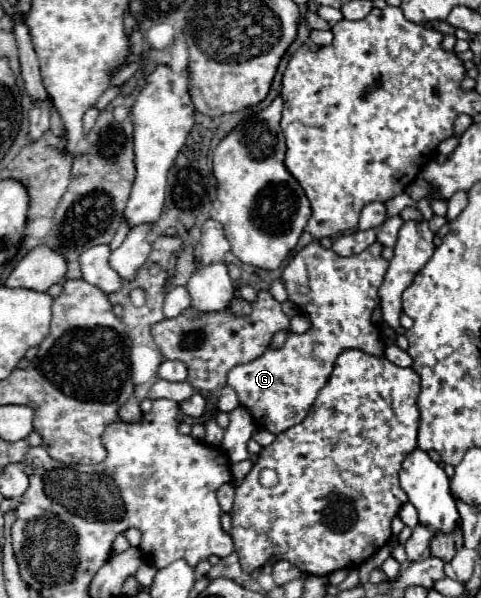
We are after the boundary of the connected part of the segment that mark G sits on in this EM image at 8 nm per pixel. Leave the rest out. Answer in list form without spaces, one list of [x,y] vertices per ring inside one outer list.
[[[317,243],[303,247],[283,269],[281,281],[289,301],[307,315],[311,327],[303,335],[289,333],[279,349],[267,349],[261,357],[237,365],[229,371],[229,385],[237,391],[241,405],[253,415],[255,425],[273,435],[301,423],[319,389],[327,383],[333,363],[347,349],[361,349],[369,355],[383,355],[385,345],[379,329],[371,323],[371,313],[379,305],[377,289],[385,277],[387,261],[381,257],[381,245],[373,243],[353,257],[339,257]]]

